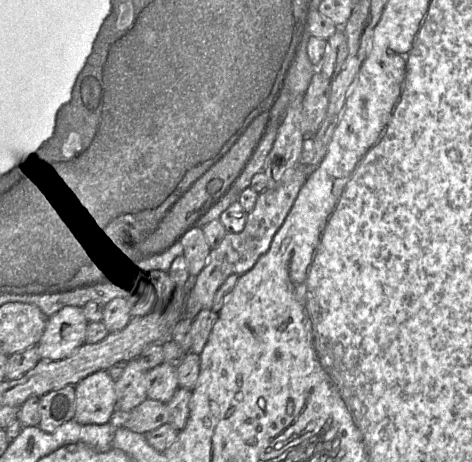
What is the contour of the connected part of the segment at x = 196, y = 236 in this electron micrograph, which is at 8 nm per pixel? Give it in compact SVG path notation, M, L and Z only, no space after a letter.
M196 226L188 231L179 241L183 246L183 255L187 261L187 267L192 281L192 278L195 278L206 266L211 248L207 243L202 228L198 228Z

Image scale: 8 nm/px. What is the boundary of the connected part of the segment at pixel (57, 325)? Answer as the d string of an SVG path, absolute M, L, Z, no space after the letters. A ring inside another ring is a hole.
M66 306L48 317L37 347L41 359L60 360L85 343L88 321L82 307Z

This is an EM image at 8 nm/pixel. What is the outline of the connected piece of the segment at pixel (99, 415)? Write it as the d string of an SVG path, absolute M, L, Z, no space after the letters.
M106 370L94 372L75 385L74 420L80 424L106 424L116 412L115 381Z

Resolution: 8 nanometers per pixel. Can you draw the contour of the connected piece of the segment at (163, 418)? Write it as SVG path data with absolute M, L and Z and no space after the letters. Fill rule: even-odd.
M146 398L129 415L122 425L129 430L145 434L168 423L170 414L167 405L161 401Z

